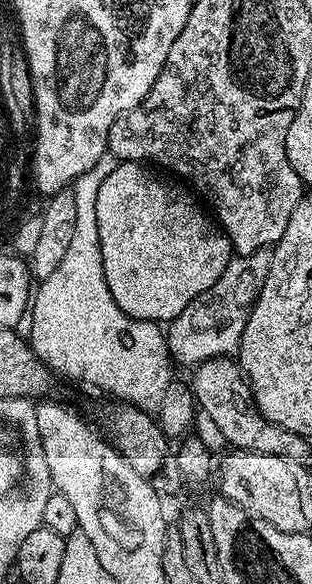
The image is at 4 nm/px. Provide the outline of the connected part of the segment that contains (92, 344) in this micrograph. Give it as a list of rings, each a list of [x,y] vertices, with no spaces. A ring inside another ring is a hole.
[[[109,155],[101,157],[91,169],[84,171],[84,175],[80,175],[72,186],[76,199],[76,231],[72,231],[72,243],[68,246],[68,252],[60,262],[60,267],[56,267],[56,271],[52,271],[48,279],[41,281],[33,294],[32,308],[28,313],[28,325],[30,321],[28,340],[30,346],[34,348],[35,355],[55,374],[63,373],[74,381],[83,381],[94,389],[103,389],[104,392],[111,393],[119,402],[150,411],[161,403],[165,388],[172,380],[170,353],[180,364],[187,367],[203,365],[213,357],[230,357],[237,354],[250,309],[264,287],[264,279],[268,279],[271,250],[261,249],[255,253],[231,256],[228,267],[224,267],[224,275],[220,275],[220,279],[216,279],[216,283],[212,283],[212,287],[208,287],[204,295],[192,299],[192,303],[188,303],[188,307],[184,307],[184,311],[180,311],[180,315],[176,315],[176,319],[169,322],[167,329],[170,330],[165,337],[155,322],[138,321],[120,311],[104,279],[100,231],[96,227],[96,191],[100,183],[104,183],[104,179],[112,175],[115,164],[115,158]]]

